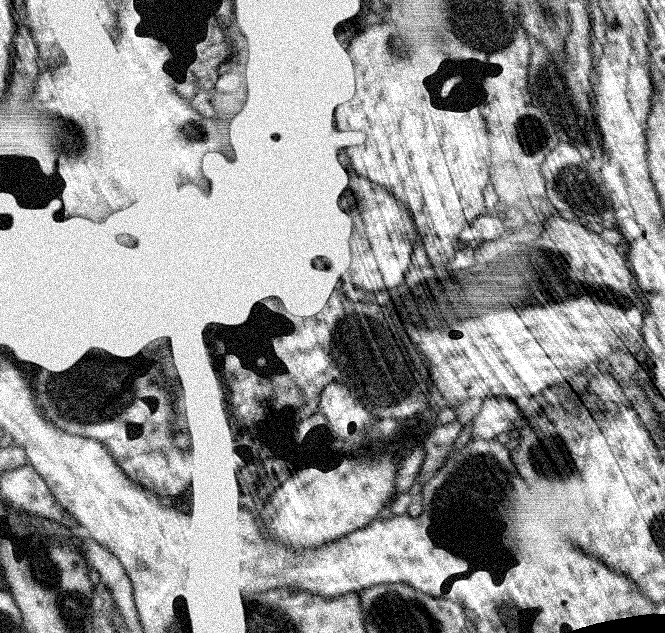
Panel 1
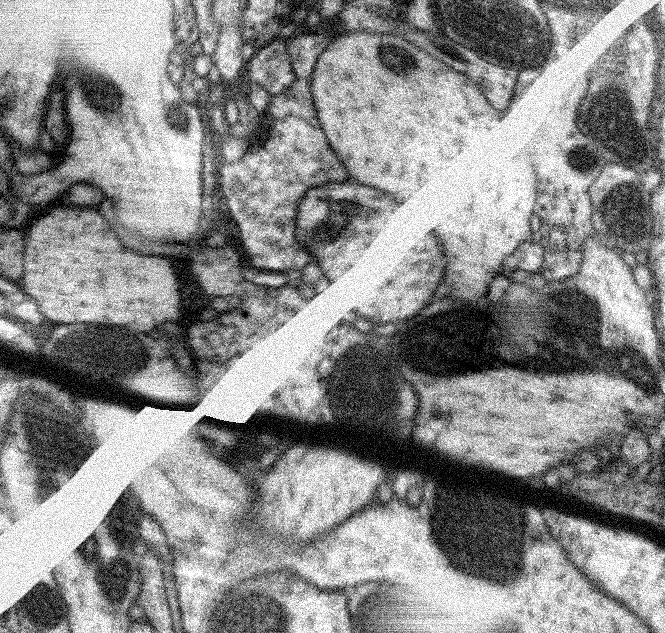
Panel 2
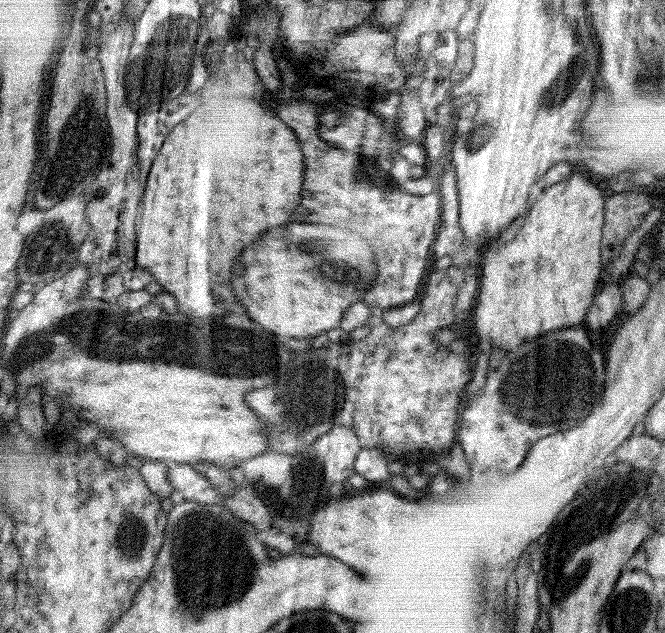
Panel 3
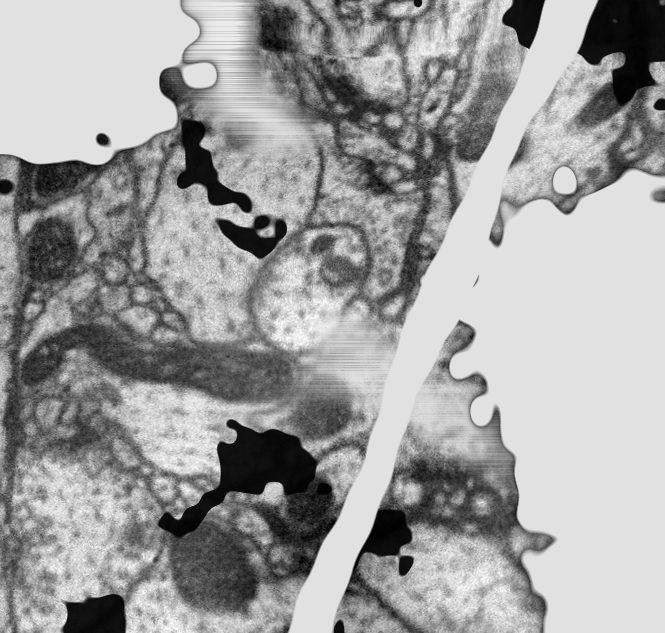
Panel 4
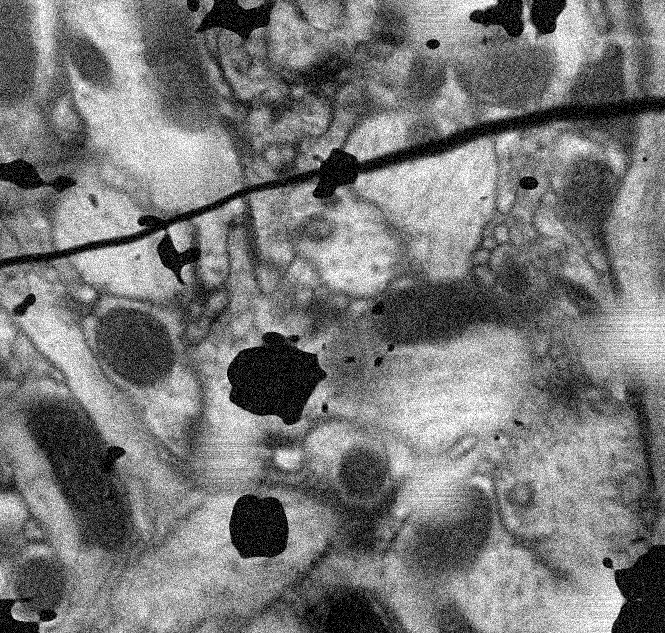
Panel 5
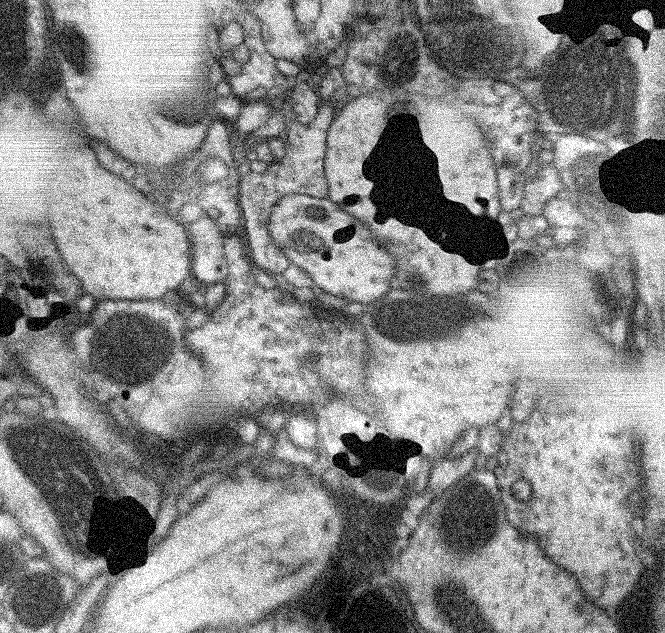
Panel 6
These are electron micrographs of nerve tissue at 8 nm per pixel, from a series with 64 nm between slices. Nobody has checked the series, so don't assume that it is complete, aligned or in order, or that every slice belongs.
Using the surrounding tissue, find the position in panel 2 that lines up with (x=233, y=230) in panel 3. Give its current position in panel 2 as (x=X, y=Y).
(x=407, y=187)

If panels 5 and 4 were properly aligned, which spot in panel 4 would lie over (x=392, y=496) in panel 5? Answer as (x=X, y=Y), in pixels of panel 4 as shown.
(x=274, y=526)

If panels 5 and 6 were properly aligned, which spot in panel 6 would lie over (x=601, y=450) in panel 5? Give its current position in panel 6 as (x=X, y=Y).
(x=595, y=447)

